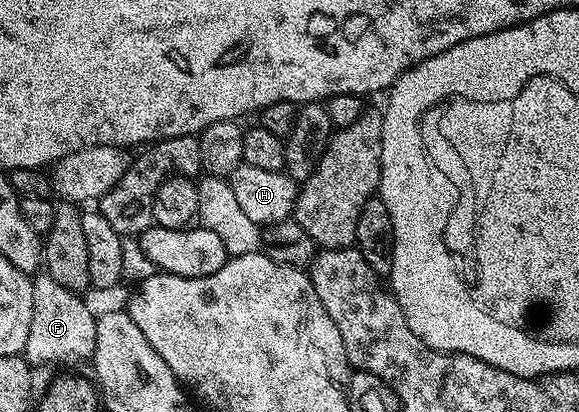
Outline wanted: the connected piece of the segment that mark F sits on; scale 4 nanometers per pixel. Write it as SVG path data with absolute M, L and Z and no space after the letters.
M39 273L33 280L33 319L28 340L22 349L27 362L45 366L90 360L97 345L96 312L91 312L90 305L81 299L80 292L71 291L50 275Z

